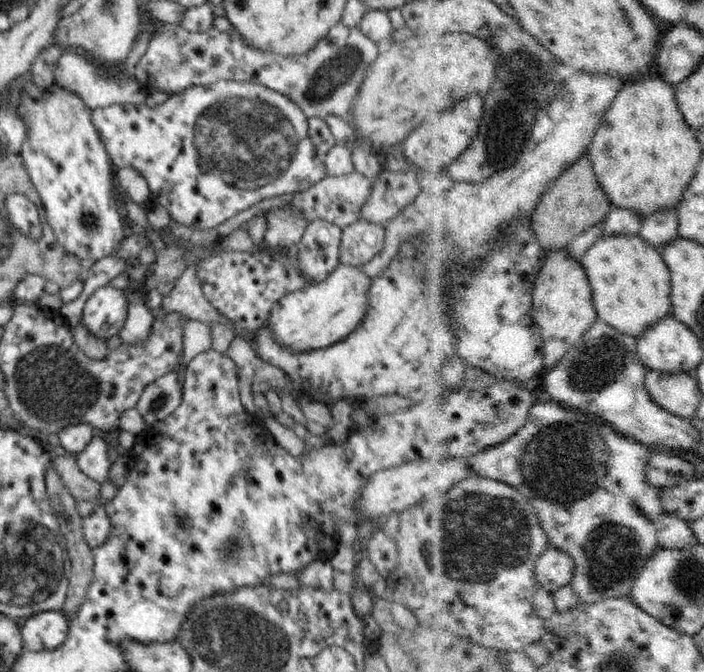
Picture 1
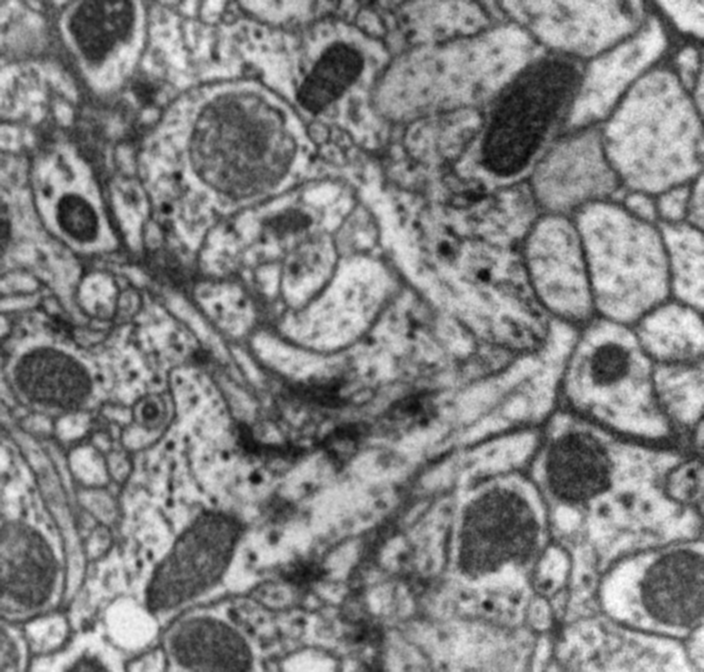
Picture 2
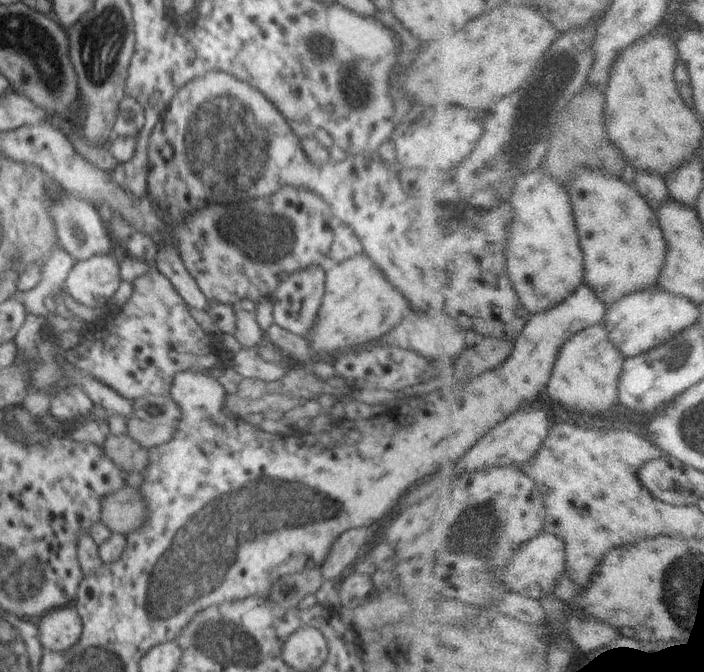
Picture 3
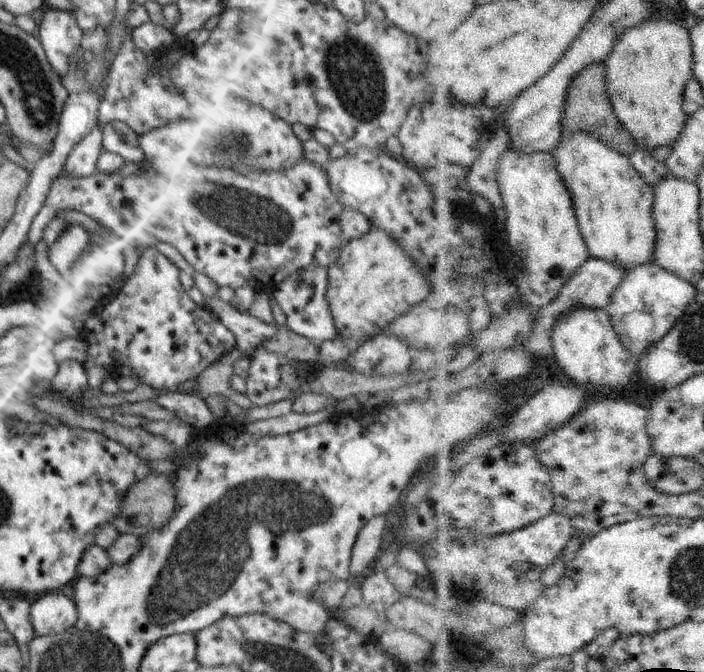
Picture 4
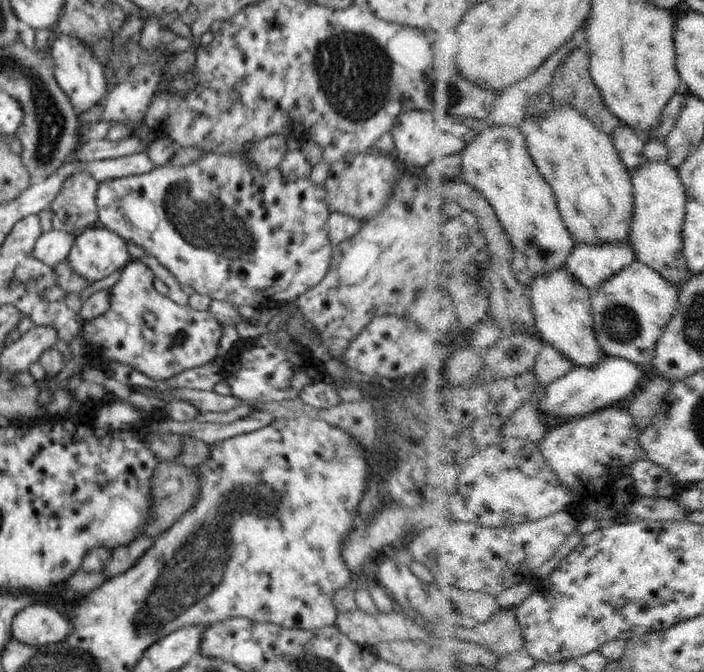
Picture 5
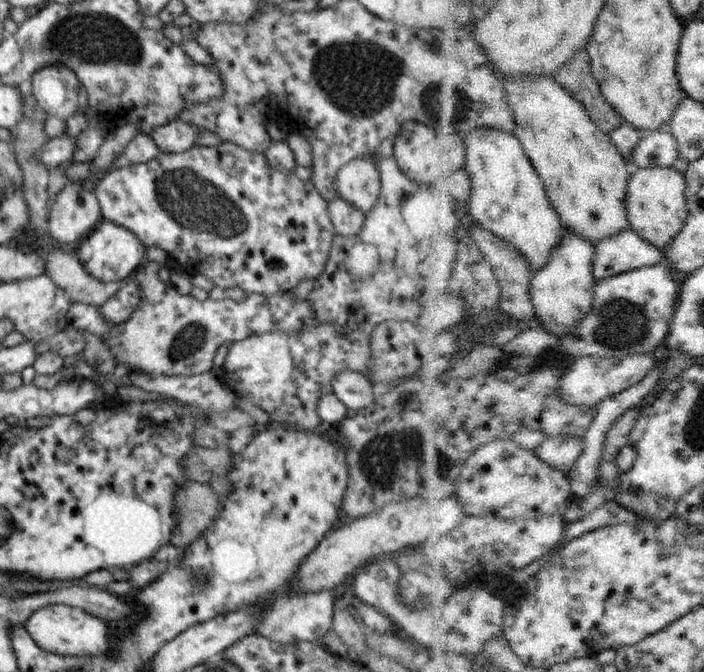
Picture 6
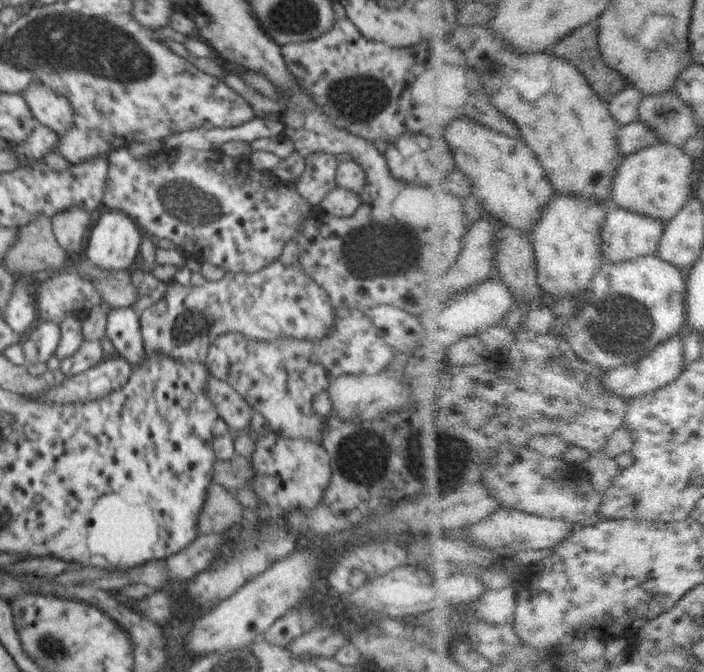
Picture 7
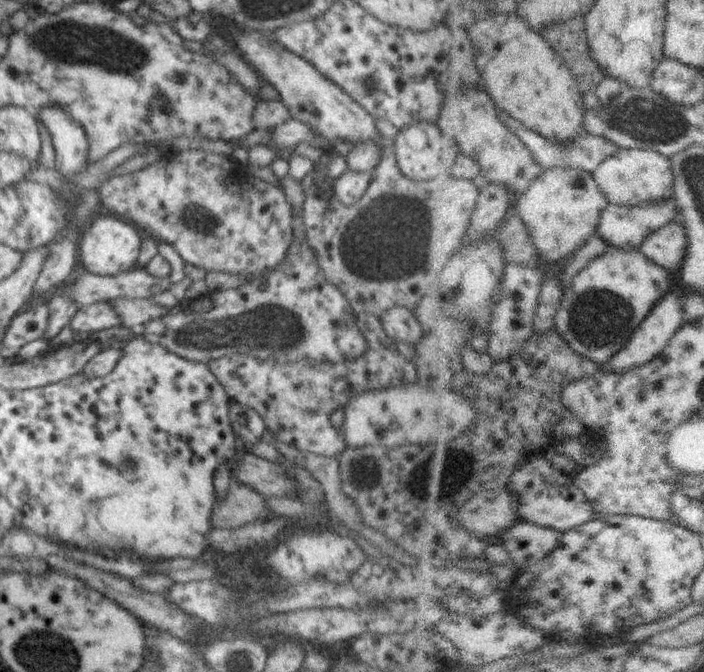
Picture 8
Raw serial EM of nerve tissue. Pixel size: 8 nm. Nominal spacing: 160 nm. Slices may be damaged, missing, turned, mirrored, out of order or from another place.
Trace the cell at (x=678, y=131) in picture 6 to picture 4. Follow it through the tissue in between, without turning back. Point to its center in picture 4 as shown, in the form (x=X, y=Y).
(x=689, y=159)

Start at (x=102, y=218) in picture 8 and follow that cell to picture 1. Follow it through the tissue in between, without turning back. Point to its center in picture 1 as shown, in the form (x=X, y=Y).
(x=104, y=314)

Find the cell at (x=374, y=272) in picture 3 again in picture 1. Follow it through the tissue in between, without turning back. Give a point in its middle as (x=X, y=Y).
(x=317, y=318)

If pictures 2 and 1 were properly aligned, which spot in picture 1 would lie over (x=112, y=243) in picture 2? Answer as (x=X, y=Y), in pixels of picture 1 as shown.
(x=117, y=247)

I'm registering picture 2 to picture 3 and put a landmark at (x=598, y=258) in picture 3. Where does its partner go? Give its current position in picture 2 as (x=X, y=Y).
(x=599, y=250)

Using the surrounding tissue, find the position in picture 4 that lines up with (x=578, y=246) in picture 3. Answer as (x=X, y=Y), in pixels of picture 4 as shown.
(x=580, y=239)

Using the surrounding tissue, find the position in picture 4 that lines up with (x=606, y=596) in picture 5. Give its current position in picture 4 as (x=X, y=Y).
(x=608, y=597)

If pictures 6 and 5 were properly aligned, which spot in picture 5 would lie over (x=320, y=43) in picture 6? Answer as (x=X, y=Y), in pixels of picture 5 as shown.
(x=324, y=43)

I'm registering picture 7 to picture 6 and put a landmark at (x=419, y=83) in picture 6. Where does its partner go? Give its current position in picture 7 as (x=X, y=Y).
(x=410, y=101)

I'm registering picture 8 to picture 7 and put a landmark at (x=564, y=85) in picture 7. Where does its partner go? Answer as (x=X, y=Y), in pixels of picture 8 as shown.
(x=558, y=88)

